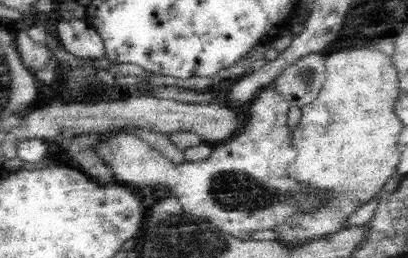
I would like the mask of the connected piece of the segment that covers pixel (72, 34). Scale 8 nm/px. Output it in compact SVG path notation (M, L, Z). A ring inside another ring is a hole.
M87 18L61 20L55 27L57 27L57 37L67 52L93 60L104 57L103 40L99 37L97 30L90 26Z

